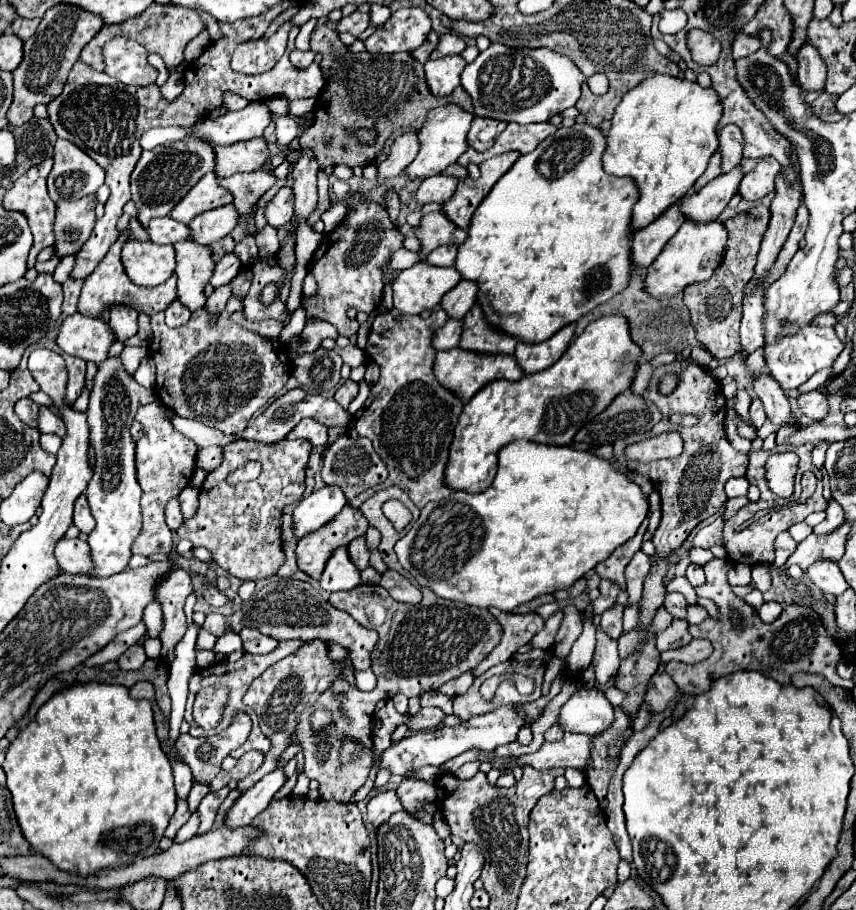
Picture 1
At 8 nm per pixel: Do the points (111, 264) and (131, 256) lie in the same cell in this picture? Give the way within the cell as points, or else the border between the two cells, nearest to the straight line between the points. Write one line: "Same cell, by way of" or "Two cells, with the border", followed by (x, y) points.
Two cells, with the border (131, 236), (129, 241), (123, 246), (121, 262), (128, 272), (129, 278), (135, 284), (143, 285), (144, 287), (158, 286), (170, 280), (174, 275)

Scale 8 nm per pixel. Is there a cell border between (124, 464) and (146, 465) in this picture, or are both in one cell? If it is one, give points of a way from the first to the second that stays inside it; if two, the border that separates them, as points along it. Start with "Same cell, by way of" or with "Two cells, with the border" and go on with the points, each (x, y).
Two cells, with the border (133, 544), (141, 533), (141, 496), (143, 495), (142, 488), (137, 480), (135, 462), (136, 441)

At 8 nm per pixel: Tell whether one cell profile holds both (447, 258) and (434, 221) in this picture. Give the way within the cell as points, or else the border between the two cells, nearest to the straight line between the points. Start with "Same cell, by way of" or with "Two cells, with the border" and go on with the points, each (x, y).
Two cells, with the border (423, 258), (427, 257), (433, 250), (435, 250), (435, 248), (438, 248), (439, 246), (455, 244), (455, 246), (458, 247)

